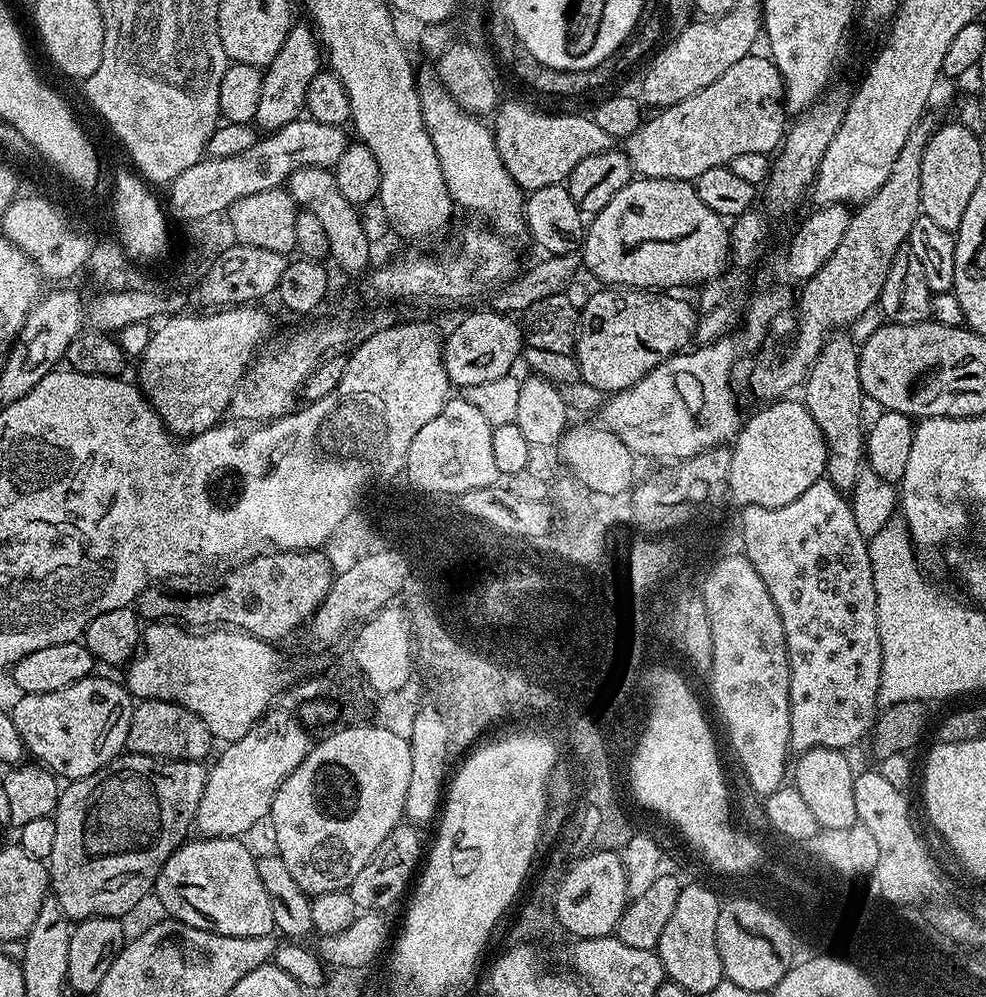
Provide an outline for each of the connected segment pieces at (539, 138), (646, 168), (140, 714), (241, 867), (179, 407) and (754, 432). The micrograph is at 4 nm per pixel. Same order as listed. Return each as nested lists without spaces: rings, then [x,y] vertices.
[[[501,103],[494,113],[494,135],[498,154],[506,166],[506,170],[514,178],[514,182],[525,190],[564,184],[568,175],[574,170],[582,158],[590,158],[594,154],[605,151],[609,147],[610,137],[604,133],[602,126],[592,120],[591,115],[585,116],[551,116],[548,112],[535,112],[524,104]]]
[[[750,54],[722,78],[710,82],[693,96],[687,96],[669,108],[661,108],[655,114],[643,121],[640,131],[635,136],[623,141],[622,151],[633,166],[633,169],[644,178],[666,178],[667,180],[686,180],[694,182],[705,170],[714,170],[728,165],[730,158],[738,154],[772,154],[779,149],[782,137],[786,131],[786,109],[784,106],[784,83],[780,72],[767,55]]]
[[[141,700],[133,707],[126,745],[129,753],[153,756],[159,760],[203,761],[212,744],[214,737],[206,722],[202,722],[198,714],[186,710],[181,704],[165,700]]]
[[[210,836],[207,838],[189,838],[170,854],[170,858],[160,867],[156,879],[154,896],[160,899],[167,915],[173,920],[181,920],[186,926],[206,930],[223,936],[254,938],[273,935],[276,923],[270,911],[270,898],[262,878],[258,878],[257,857],[239,839],[230,836]]]
[[[228,306],[204,314],[208,316],[188,315],[167,317],[138,360],[138,387],[176,438],[197,436],[225,419],[233,388],[274,332],[271,318],[260,306]]]
[[[781,398],[763,405],[761,412],[741,423],[731,445],[732,457],[728,471],[730,500],[739,506],[757,504],[763,508],[786,506],[798,494],[810,490],[825,475],[828,447],[818,422],[799,399]]]

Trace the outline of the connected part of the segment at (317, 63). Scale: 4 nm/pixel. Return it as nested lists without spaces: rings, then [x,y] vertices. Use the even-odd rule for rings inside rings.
[[[293,23],[286,34],[286,42],[282,42],[282,50],[278,50],[278,54],[274,54],[274,62],[263,69],[262,94],[258,98],[258,114],[254,124],[265,133],[277,132],[282,126],[298,119],[305,111],[306,90],[317,72],[321,71],[321,45],[315,31],[307,23],[304,24]]]

